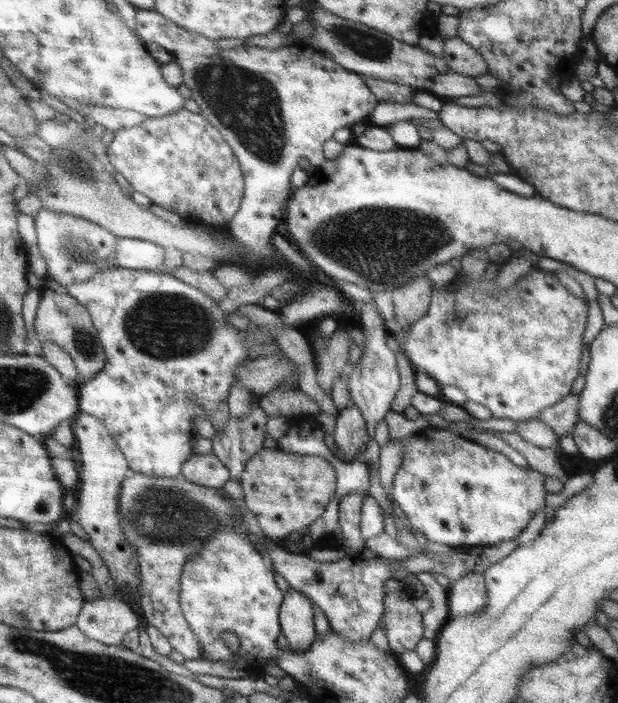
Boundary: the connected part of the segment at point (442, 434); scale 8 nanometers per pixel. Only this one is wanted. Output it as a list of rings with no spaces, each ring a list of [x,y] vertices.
[[[430,426],[396,441],[402,441],[404,443],[404,461],[402,461],[402,465],[400,465],[400,469],[398,469],[393,480],[393,489],[389,496],[390,500],[398,502],[398,506],[406,514],[408,520],[411,522],[411,526],[417,528],[417,530],[424,534],[428,540],[432,540],[432,542],[447,544],[450,547],[470,546],[470,548],[473,546],[487,547],[492,544],[500,544],[503,540],[510,540],[520,536],[522,530],[528,526],[528,522],[534,517],[534,514],[538,510],[545,508],[547,493],[544,487],[544,482],[546,482],[547,477],[545,474],[531,468],[516,466],[504,454],[486,449],[480,446],[480,444],[472,442],[469,438],[456,435],[456,433],[450,431],[448,428],[444,429]]]

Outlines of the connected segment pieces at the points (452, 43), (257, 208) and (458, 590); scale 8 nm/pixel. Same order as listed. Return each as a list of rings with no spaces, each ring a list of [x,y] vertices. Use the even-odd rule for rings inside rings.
[[[458,36],[445,39],[441,56],[455,73],[475,77],[489,72],[487,60],[476,48]]]
[[[137,9],[137,25],[135,32],[144,42],[147,44],[153,42],[159,44],[162,48],[165,48],[171,55],[174,61],[176,61],[184,75],[184,84],[192,91],[192,99],[194,99],[201,109],[201,114],[210,121],[224,137],[224,140],[232,147],[234,154],[239,158],[241,169],[244,175],[245,193],[243,196],[241,207],[236,211],[236,214],[229,220],[228,225],[225,228],[230,232],[233,237],[237,238],[237,241],[241,244],[241,251],[243,252],[243,259],[247,260],[246,266],[252,268],[255,272],[257,268],[260,268],[260,260],[268,255],[270,252],[270,244],[272,244],[272,234],[276,230],[280,230],[286,207],[289,198],[292,195],[294,187],[291,185],[292,173],[298,168],[300,160],[309,160],[312,166],[322,166],[326,162],[324,157],[324,142],[334,138],[334,133],[341,128],[351,127],[353,124],[362,123],[364,119],[367,119],[374,106],[379,101],[379,98],[371,91],[371,88],[366,84],[366,81],[358,73],[352,72],[347,68],[341,67],[335,60],[324,56],[322,53],[309,47],[307,50],[295,47],[294,45],[286,45],[276,50],[266,50],[256,46],[240,46],[232,49],[218,49],[216,46],[216,40],[210,40],[197,32],[188,32],[181,26],[174,24],[171,20],[164,18],[161,14],[158,14],[155,10]]]
[[[474,570],[459,578],[447,594],[449,617],[481,611],[488,600],[485,576]]]

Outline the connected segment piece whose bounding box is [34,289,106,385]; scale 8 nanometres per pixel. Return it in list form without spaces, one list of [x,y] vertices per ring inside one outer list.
[[[42,289],[40,293],[39,308],[34,322],[36,339],[42,344],[52,341],[56,347],[68,352],[80,374],[79,385],[86,384],[88,380],[96,378],[106,366],[106,353],[104,353],[98,332],[92,324],[92,318],[84,305],[70,293],[63,290],[58,290],[58,292],[52,289],[46,292],[44,290],[46,289]]]

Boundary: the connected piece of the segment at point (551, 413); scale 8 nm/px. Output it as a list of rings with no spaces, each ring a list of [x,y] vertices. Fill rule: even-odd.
[[[568,394],[560,402],[550,408],[545,408],[540,416],[535,416],[537,421],[545,422],[559,437],[570,435],[579,418],[580,395]]]

